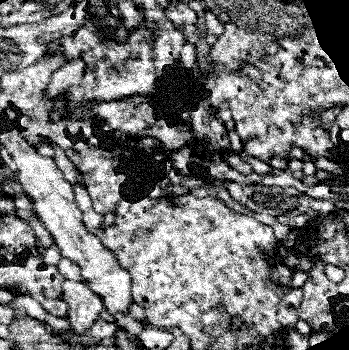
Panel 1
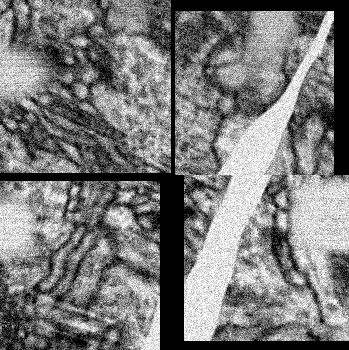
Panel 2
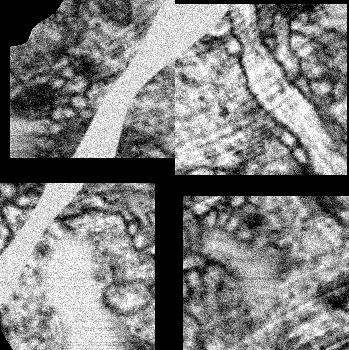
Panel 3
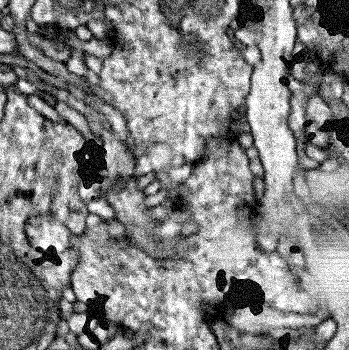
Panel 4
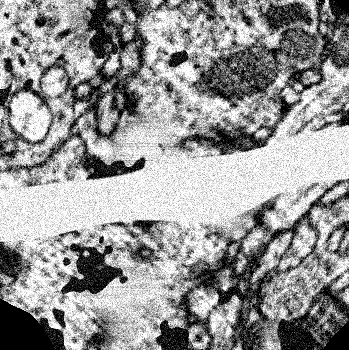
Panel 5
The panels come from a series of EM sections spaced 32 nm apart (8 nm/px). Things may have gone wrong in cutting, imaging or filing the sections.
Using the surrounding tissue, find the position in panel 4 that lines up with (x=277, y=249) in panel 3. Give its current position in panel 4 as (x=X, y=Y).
(x=184, y=242)

